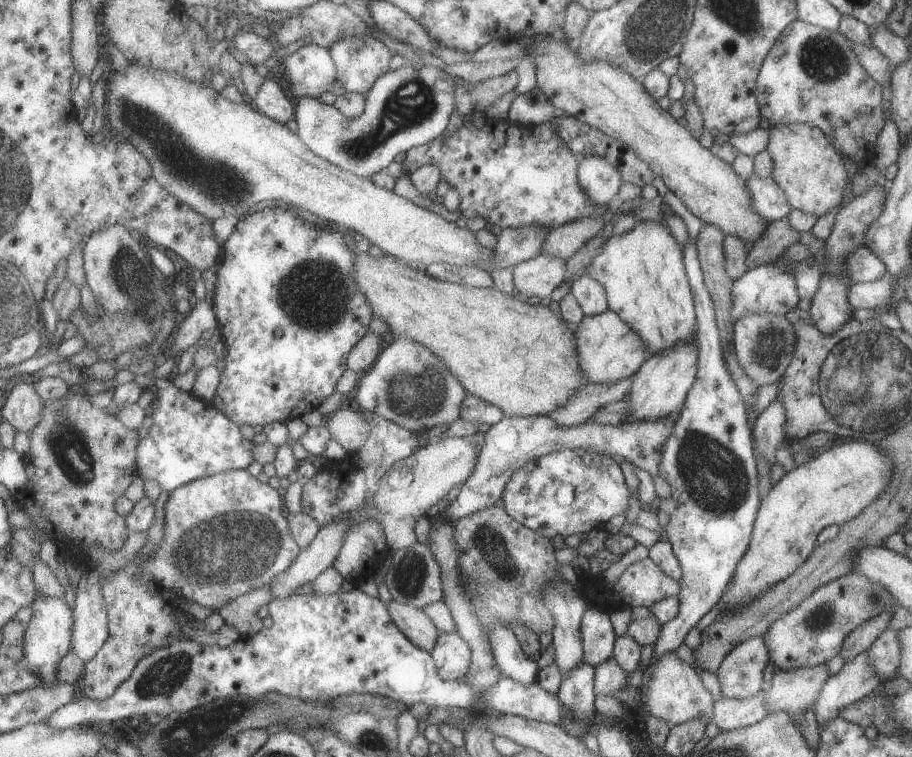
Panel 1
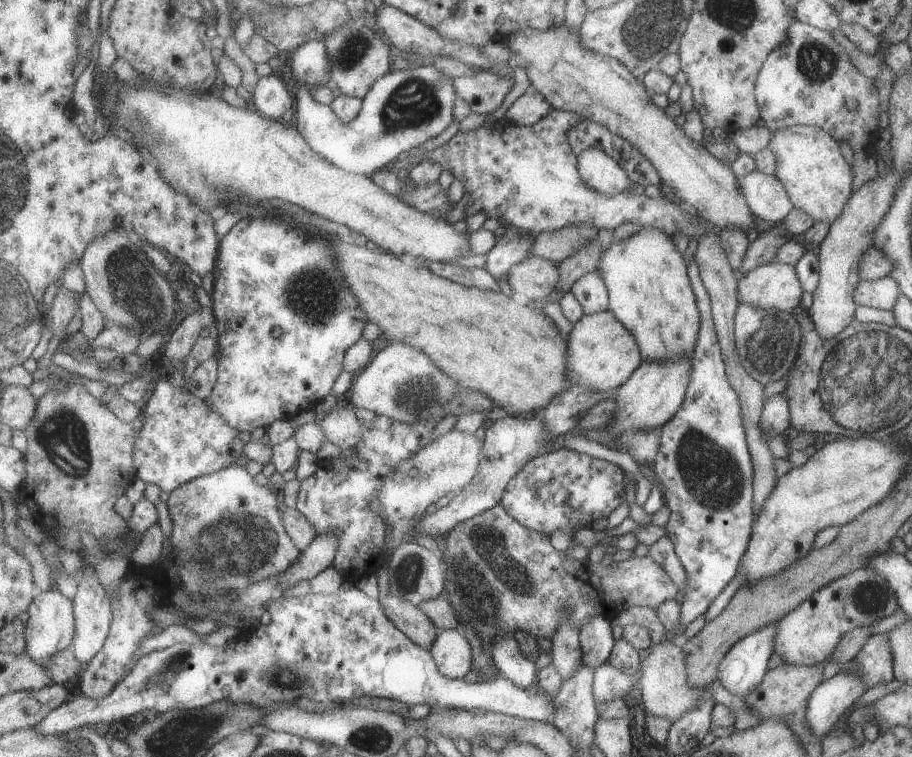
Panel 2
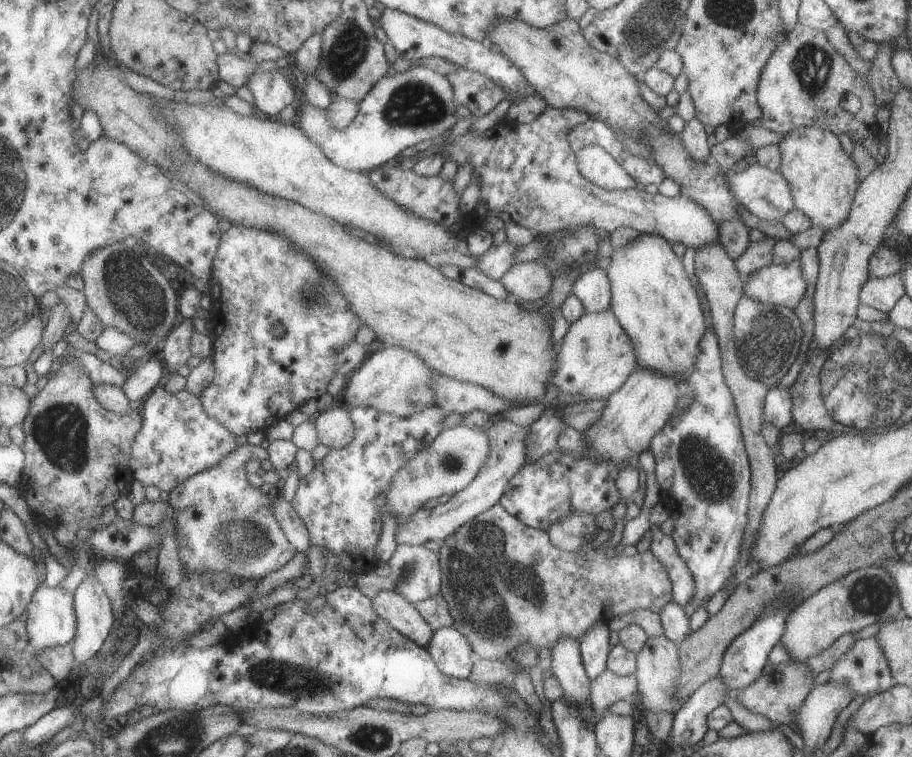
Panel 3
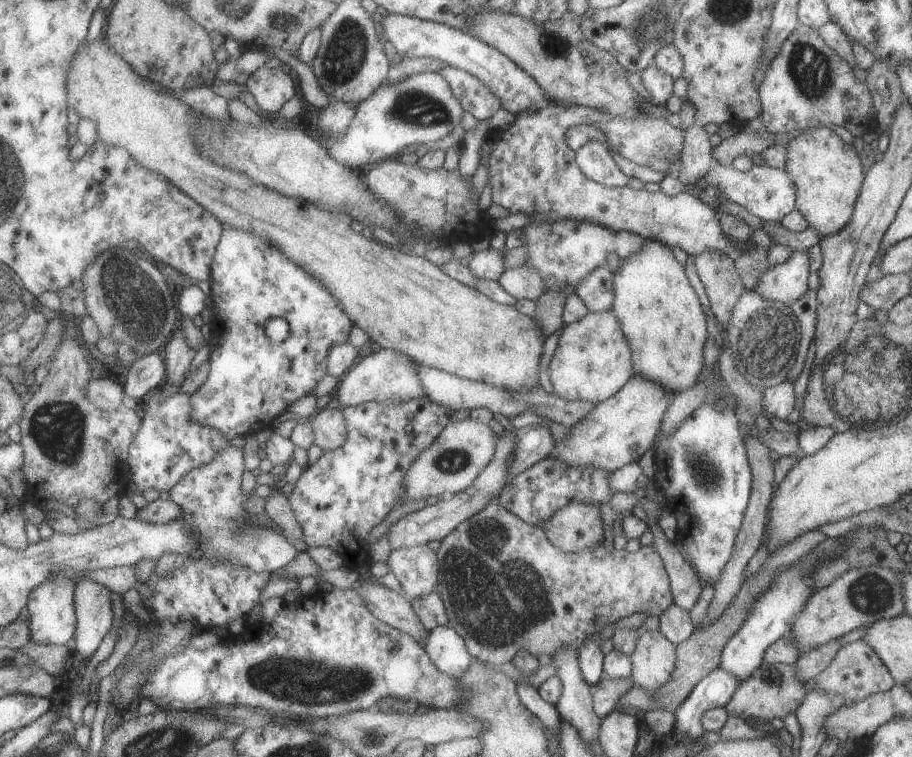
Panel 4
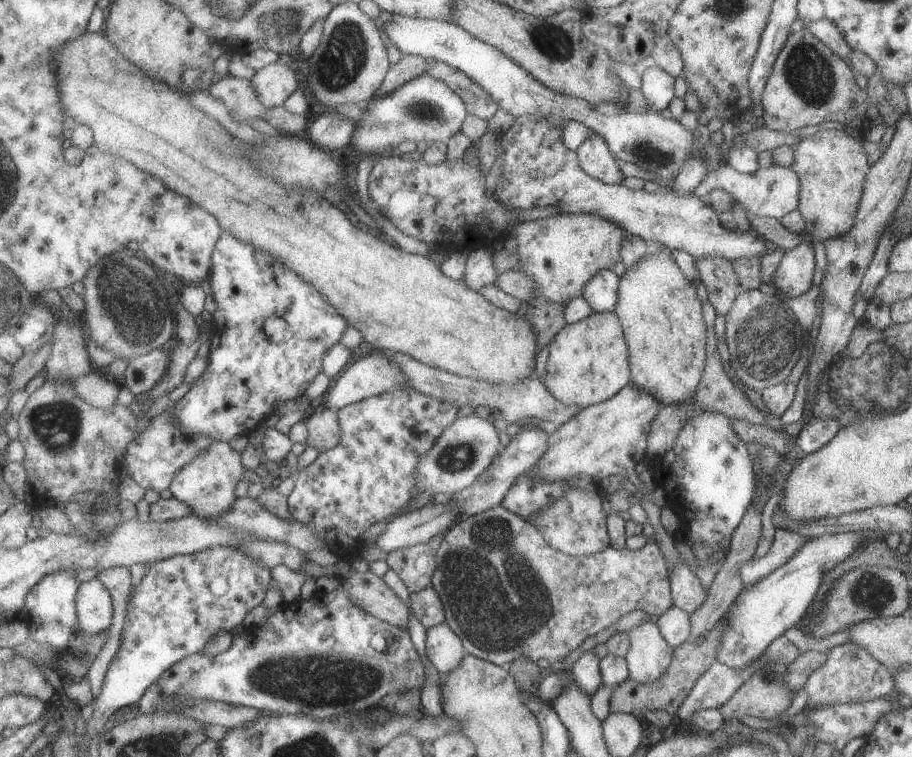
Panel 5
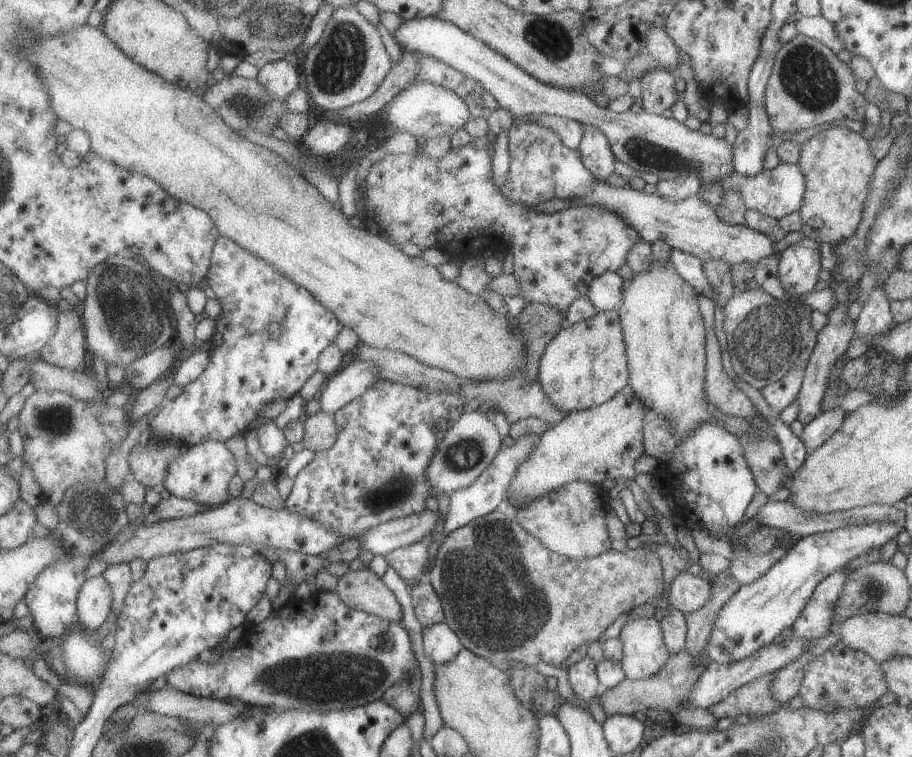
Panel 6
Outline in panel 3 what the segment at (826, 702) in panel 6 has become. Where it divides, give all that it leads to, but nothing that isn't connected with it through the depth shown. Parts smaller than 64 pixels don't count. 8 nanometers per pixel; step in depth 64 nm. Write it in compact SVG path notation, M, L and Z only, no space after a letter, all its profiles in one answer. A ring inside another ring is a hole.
M875 636L853 642L829 670L825 683L845 684L845 688L857 697L879 693L896 685Z

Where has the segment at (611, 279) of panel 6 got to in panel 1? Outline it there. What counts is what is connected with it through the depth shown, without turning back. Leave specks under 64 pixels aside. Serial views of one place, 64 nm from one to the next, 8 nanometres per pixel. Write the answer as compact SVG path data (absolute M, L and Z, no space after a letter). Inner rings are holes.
M583 275L573 282L571 292L583 307L585 316L593 316L608 310L608 298L604 286L590 275Z

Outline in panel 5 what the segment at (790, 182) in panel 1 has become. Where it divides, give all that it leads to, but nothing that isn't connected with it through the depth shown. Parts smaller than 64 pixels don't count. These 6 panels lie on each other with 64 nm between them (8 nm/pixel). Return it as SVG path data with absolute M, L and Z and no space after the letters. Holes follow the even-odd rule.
M817 130L812 135L803 137L803 140L797 142L792 148L793 162L791 162L790 168L797 174L797 180L799 180L799 198L796 210L804 222L803 232L813 242L823 242L849 232L849 228L853 226L853 220L855 220L855 212L859 208L865 176L871 168L871 165L867 164L861 134L845 130Z

